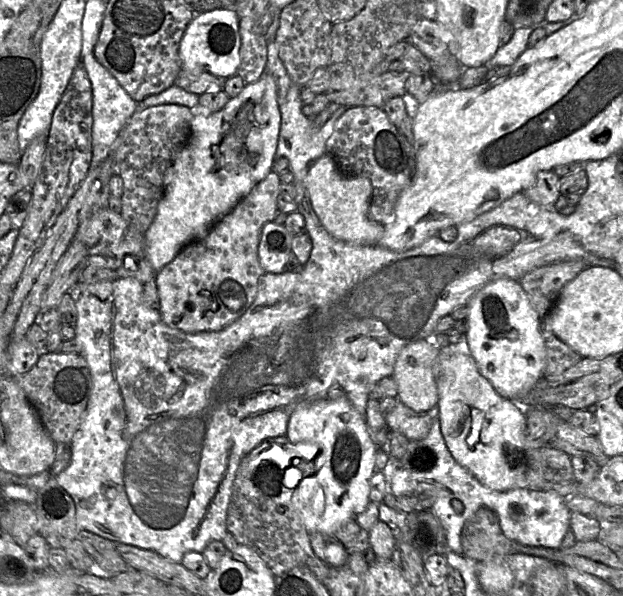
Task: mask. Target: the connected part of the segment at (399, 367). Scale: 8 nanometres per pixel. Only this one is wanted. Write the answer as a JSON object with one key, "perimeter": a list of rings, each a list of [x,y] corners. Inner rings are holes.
{"perimeter":[[[421,339],[407,344],[398,354],[392,375],[397,383],[397,399],[414,411],[430,412],[437,407],[438,390],[434,363],[440,348],[431,339]]]}

